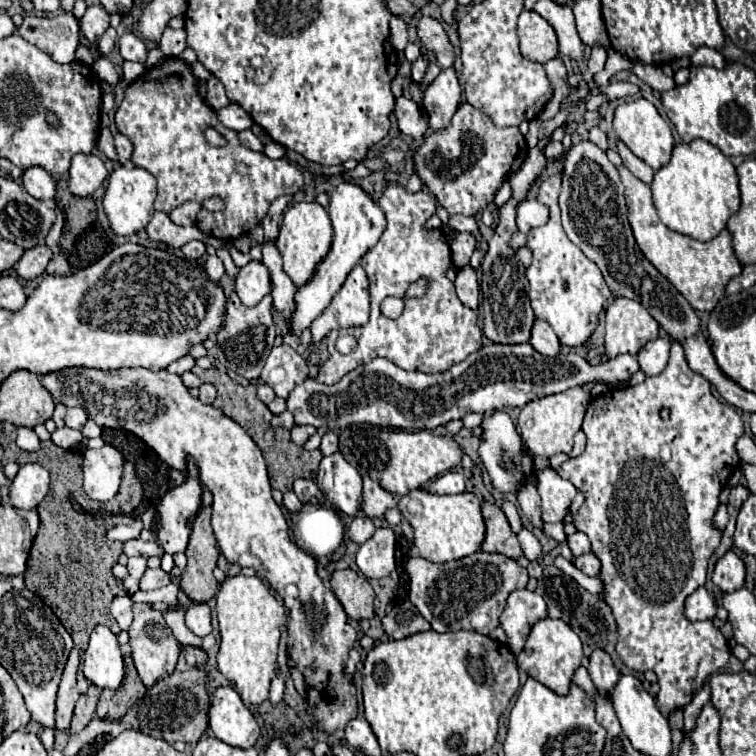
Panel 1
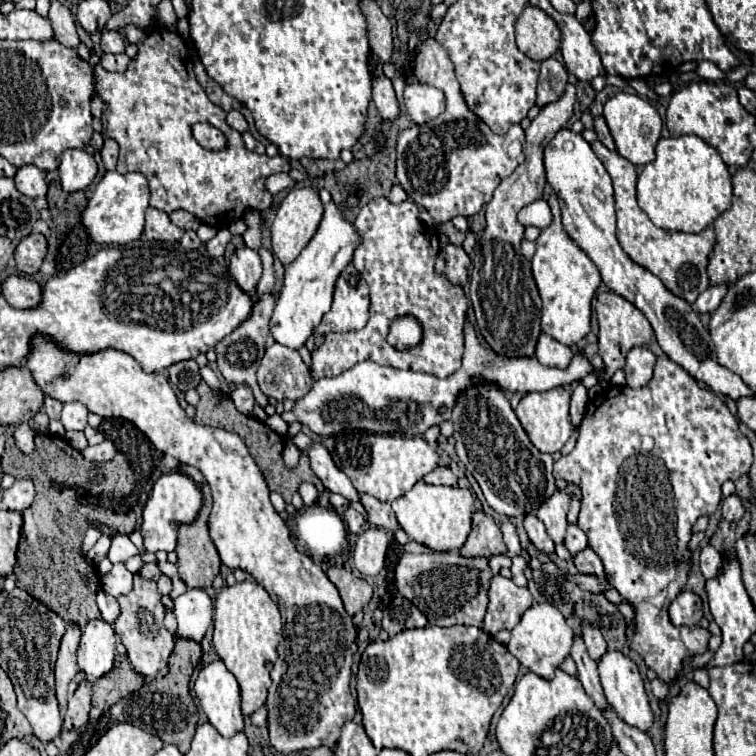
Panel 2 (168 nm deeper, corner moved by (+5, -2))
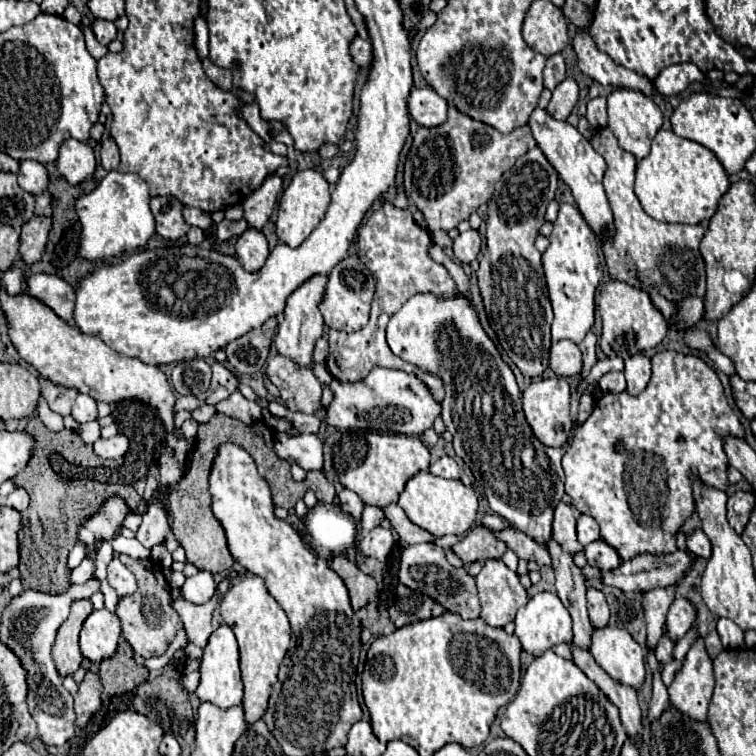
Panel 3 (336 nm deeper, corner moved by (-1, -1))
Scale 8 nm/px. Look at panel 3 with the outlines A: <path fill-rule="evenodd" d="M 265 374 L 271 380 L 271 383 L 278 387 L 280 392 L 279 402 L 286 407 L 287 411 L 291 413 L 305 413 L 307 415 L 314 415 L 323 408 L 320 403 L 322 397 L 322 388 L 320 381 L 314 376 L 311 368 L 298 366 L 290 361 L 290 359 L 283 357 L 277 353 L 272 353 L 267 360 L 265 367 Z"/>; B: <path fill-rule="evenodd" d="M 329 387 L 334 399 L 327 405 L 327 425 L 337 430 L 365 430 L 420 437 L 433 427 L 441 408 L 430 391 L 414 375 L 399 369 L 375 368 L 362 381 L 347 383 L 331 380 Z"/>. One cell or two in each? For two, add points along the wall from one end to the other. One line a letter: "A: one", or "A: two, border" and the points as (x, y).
A: one
B: one

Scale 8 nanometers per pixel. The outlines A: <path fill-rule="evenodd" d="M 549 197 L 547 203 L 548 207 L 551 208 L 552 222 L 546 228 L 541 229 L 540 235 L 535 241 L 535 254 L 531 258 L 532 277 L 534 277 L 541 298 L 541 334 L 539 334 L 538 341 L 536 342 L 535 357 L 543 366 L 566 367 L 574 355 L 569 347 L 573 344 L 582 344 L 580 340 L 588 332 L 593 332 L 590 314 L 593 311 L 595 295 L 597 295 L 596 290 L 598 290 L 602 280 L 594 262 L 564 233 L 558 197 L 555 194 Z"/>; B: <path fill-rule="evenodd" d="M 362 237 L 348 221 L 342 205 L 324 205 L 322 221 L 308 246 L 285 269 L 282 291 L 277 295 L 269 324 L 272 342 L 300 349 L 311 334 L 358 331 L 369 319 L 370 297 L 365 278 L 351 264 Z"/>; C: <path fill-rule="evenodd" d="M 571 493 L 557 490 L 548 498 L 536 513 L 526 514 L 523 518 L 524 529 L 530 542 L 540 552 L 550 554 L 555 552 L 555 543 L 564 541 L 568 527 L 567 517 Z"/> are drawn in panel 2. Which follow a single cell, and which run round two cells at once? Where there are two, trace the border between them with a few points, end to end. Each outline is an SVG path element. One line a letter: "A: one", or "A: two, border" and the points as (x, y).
A: two, border (541, 332), (548, 333), (568, 347)
B: two, border (350, 264), (337, 277), (331, 305), (313, 329), (313, 333)
C: two, border (535, 513), (545, 528), (554, 543)

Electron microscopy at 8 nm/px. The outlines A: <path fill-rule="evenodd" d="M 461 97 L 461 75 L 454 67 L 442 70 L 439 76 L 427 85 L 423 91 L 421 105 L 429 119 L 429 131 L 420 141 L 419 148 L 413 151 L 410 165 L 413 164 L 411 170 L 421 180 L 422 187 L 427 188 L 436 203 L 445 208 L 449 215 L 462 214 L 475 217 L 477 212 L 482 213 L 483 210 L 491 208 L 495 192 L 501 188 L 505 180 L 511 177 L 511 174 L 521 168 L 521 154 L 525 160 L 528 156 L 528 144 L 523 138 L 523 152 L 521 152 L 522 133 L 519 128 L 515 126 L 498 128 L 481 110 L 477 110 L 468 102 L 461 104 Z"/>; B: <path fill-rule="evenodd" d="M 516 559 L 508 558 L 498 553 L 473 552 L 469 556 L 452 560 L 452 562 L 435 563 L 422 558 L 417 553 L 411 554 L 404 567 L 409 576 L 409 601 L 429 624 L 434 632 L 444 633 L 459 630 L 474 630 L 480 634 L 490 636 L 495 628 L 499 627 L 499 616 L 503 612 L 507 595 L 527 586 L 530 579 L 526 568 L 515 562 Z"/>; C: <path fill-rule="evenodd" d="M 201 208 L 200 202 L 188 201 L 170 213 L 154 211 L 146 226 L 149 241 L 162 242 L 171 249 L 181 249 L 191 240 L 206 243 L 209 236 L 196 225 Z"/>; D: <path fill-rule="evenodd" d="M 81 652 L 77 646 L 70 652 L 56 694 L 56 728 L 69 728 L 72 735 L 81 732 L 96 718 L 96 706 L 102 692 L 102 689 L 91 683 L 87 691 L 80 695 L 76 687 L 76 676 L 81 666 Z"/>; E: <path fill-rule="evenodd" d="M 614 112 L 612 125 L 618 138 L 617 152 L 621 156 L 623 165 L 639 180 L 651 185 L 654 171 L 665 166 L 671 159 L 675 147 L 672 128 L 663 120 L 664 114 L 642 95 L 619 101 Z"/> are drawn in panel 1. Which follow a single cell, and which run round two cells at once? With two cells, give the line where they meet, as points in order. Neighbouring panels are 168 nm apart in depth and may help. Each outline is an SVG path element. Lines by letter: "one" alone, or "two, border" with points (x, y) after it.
A: two, border (460, 102), (445, 127), (429, 130)
B: one
C: two, border (169, 213), (168, 216), (178, 225), (195, 225)
D: two, border (80, 695), (74, 704), (69, 723), (70, 728)
E: two, border (618, 140), (621, 140), (653, 171)

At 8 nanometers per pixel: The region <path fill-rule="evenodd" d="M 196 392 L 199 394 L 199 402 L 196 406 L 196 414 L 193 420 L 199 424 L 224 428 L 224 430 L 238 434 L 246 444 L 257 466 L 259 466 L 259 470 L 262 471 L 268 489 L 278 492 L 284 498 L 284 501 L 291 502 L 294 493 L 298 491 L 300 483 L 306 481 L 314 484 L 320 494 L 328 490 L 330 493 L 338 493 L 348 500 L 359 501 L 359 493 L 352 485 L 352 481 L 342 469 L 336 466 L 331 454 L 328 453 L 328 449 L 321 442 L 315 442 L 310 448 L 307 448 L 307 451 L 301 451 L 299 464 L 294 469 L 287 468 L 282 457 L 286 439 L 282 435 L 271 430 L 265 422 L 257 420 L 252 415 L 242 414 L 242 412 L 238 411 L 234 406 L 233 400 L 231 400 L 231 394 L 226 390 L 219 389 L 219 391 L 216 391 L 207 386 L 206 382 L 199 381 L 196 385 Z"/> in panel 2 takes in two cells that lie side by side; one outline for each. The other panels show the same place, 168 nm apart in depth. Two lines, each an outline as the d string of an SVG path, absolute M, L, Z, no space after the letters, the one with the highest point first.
M199 381L196 385L196 392L199 394L199 402L196 406L196 414L193 420L199 424L224 428L224 430L238 434L244 444L246 444L257 466L259 466L259 470L262 471L269 490L278 492L287 503L291 502L294 493L298 491L302 482L311 482L317 487L320 494L325 492L322 482L316 477L316 474L314 474L310 466L307 451L301 451L299 464L294 469L287 468L282 457L286 439L282 435L271 430L265 422L257 420L252 415L242 414L242 412L238 411L236 406L234 406L233 400L231 400L231 394L226 392L226 390L219 389L219 391L216 391L210 386L207 386L206 382Z
M315 442L307 448L307 454L314 474L322 482L325 490L338 493L348 500L359 501L359 493L352 485L352 481L342 469L336 466L325 445Z

